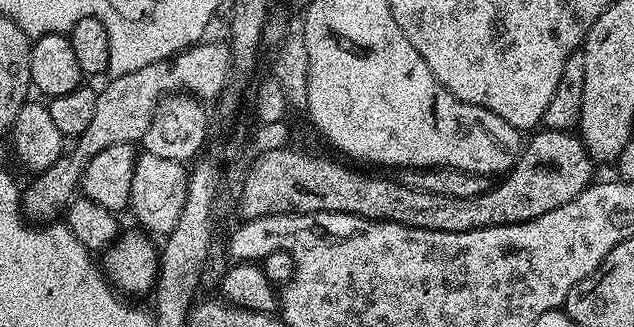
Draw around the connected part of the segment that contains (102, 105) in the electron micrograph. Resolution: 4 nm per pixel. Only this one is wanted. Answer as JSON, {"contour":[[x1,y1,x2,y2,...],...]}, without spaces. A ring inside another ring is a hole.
{"contour":[[169,61,156,62,153,66,145,66,119,78,111,77,110,83,98,90,96,113,88,123,88,128,84,128,84,132,78,135,79,147,76,152,63,154,60,160,56,160,56,164,52,164,52,168,37,171,31,177,34,179,27,186,21,187,20,209,31,223,49,224,59,217,60,212,66,210,79,189,82,173,96,152,104,152,104,148,112,144,145,139,160,99,171,92,181,91,181,86,186,82,185,76,173,70,170,65]]}

